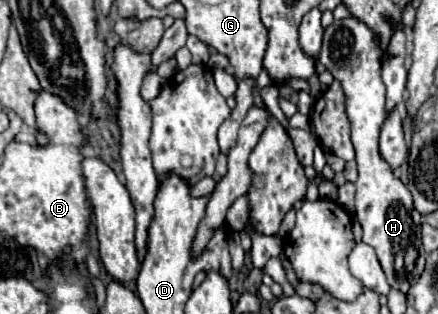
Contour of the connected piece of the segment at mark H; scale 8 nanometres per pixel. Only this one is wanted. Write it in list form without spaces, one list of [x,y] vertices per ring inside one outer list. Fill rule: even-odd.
[[[344,18],[344,20],[334,20],[326,32],[324,32],[324,42],[322,42],[322,50],[320,50],[320,62],[326,66],[328,72],[332,72],[332,76],[336,80],[342,82],[344,94],[346,94],[346,112],[352,124],[352,144],[356,148],[356,162],[358,162],[358,180],[356,180],[356,218],[362,224],[364,230],[364,242],[370,244],[376,254],[378,260],[382,264],[382,270],[388,278],[388,284],[404,294],[408,294],[408,290],[416,284],[418,280],[418,252],[422,250],[422,242],[420,242],[420,212],[414,210],[412,206],[412,196],[408,192],[408,188],[394,178],[390,166],[382,160],[380,152],[378,152],[378,136],[380,136],[380,126],[384,124],[386,112],[384,112],[384,98],[386,98],[386,88],[382,86],[382,78],[380,78],[380,56],[382,52],[378,50],[376,38],[372,34],[372,30],[368,26],[364,26],[362,22],[358,22],[356,18]]]

